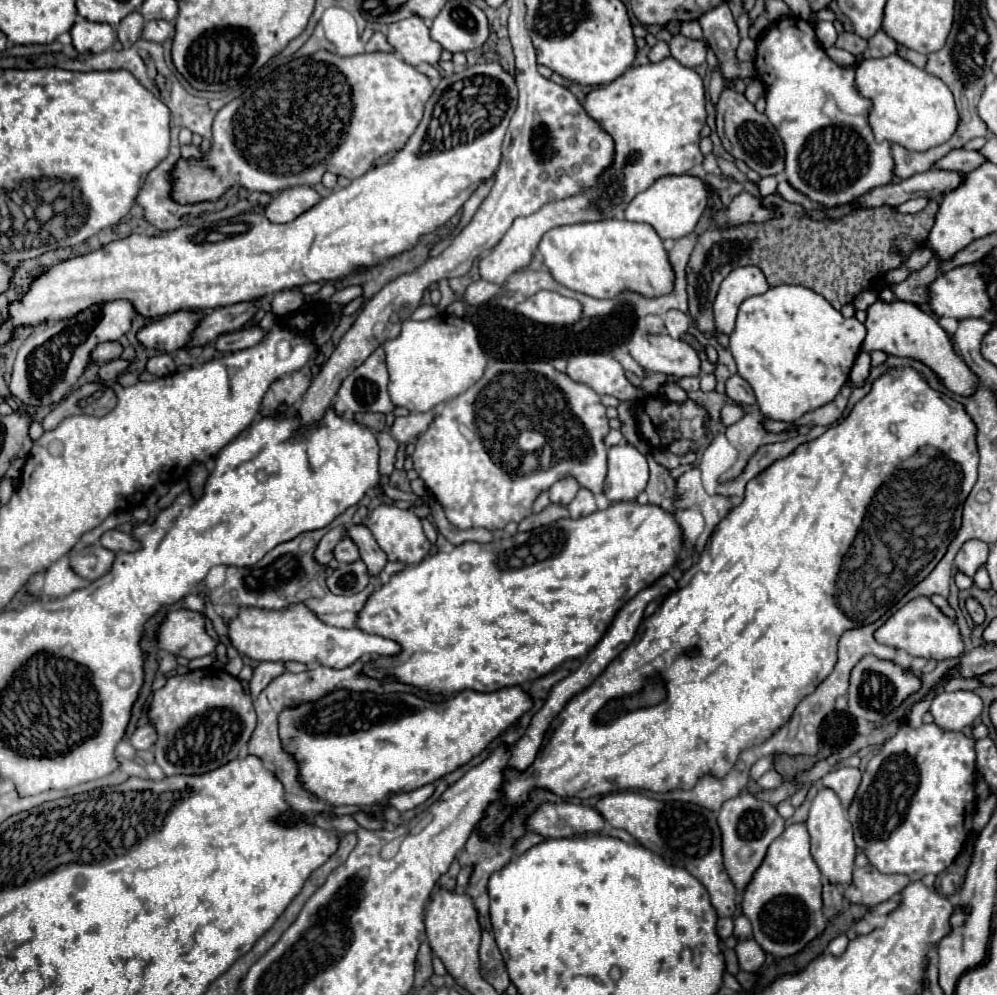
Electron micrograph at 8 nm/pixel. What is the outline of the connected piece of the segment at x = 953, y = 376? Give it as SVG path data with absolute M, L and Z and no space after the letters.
M878 299L866 309L868 317L866 317L866 339L862 343L862 349L872 353L876 349L888 353L888 355L896 355L896 357L910 357L914 361L924 363L926 367L930 367L938 379L942 381L942 385L962 397L970 397L976 393L980 379L978 375L968 367L968 363L962 359L962 355L956 353L956 349L952 347L950 335L938 325L938 321L934 317L930 317L928 313L924 313L918 305L908 303L908 301L892 301L886 303Z

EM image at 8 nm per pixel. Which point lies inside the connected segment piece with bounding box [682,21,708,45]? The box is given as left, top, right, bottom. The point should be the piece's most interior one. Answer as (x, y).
(692, 30)

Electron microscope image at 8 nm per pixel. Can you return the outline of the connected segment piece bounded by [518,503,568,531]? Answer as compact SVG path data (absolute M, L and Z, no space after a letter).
M550 503L544 511L526 517L526 519L518 525L518 531L530 531L530 529L536 529L536 527L542 527L542 525L550 525L550 523L562 519L562 517L568 517L568 509L562 507L562 505Z

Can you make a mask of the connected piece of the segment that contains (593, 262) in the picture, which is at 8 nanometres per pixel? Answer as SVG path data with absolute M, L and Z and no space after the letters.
M606 219L602 223L556 227L542 237L538 251L560 285L596 299L614 299L622 291L654 299L674 291L672 263L660 235L648 223Z

